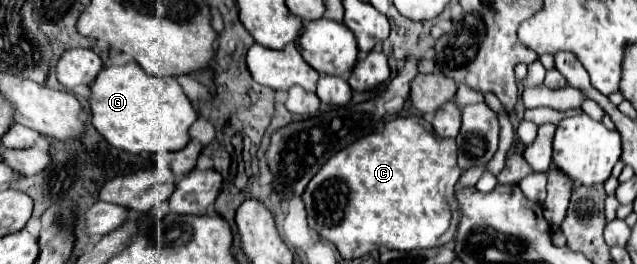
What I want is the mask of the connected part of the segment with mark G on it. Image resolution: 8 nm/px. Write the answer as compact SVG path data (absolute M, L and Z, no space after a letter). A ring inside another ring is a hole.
M137 62L103 68L91 84L91 122L95 130L115 148L139 152L175 152L189 142L189 126L197 120L191 100L175 78L149 76Z

